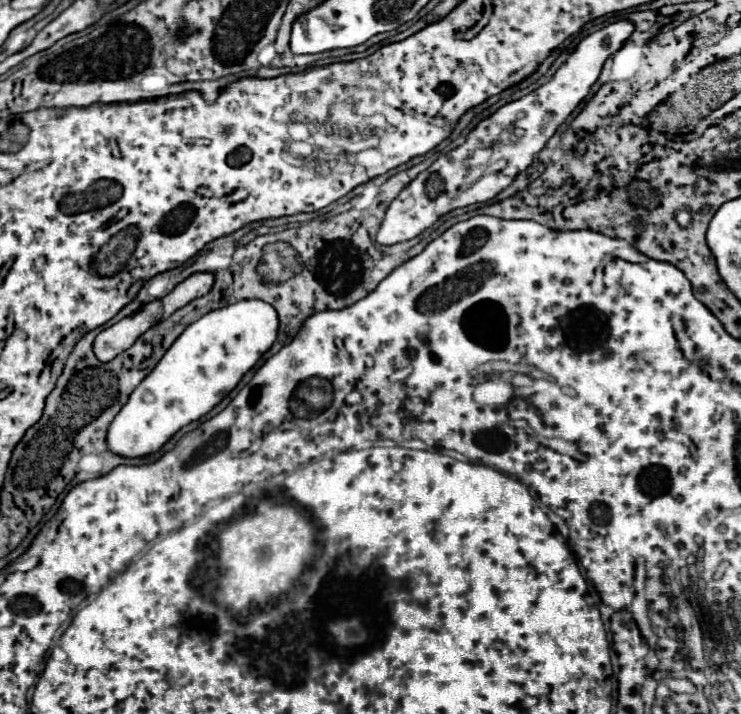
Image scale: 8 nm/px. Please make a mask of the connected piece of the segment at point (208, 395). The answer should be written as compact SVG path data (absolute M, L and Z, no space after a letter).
M259 299L237 301L233 305L209 311L195 323L191 323L159 359L155 369L135 387L123 411L113 419L107 433L107 447L121 457L145 457L157 453L181 427L207 415L227 393L231 393L241 377L259 361L261 353L269 351L277 339L279 319L275 309Z

